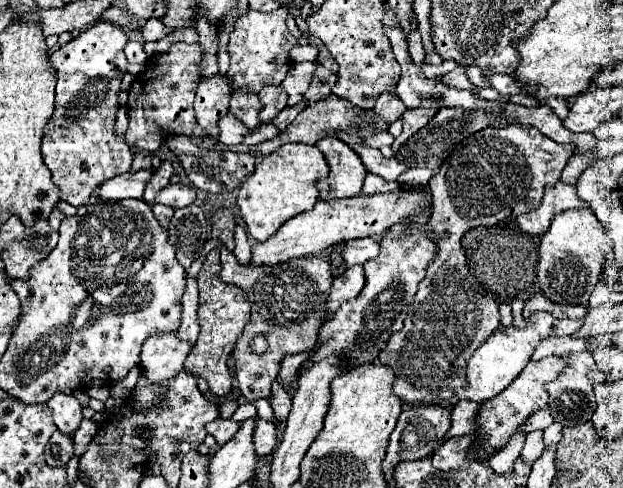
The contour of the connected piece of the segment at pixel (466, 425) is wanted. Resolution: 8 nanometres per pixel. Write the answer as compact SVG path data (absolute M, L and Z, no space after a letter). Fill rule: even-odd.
M462 401L462 403L456 403L454 409L452 409L452 415L450 415L450 421L452 421L452 427L448 429L446 437L438 443L438 447L452 439L452 437L462 437L462 435L470 435L478 429L478 421L476 421L476 415L478 415L478 409L480 405L478 403L470 403L470 401Z

